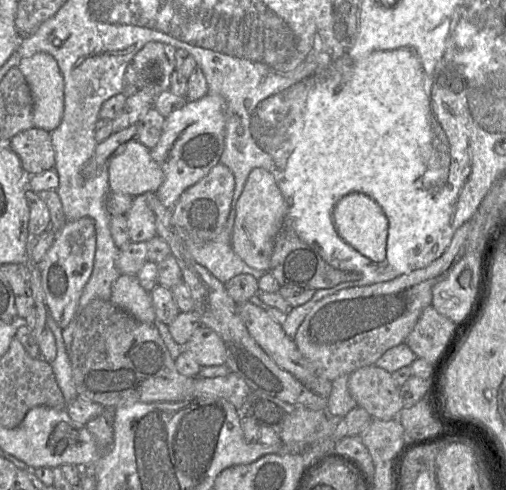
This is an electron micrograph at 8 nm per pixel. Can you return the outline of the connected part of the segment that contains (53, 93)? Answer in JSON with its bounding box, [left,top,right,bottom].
[17,52,64,132]

